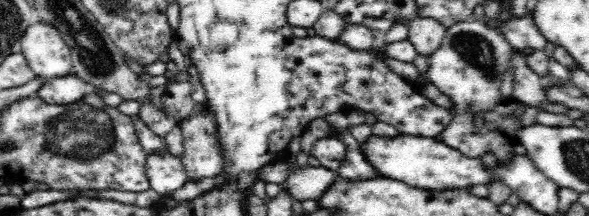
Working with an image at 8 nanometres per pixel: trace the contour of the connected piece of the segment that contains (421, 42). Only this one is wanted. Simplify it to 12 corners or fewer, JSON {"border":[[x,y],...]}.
{"border":[[414,18],[408,40],[422,58],[444,42],[446,28],[432,18]]}

